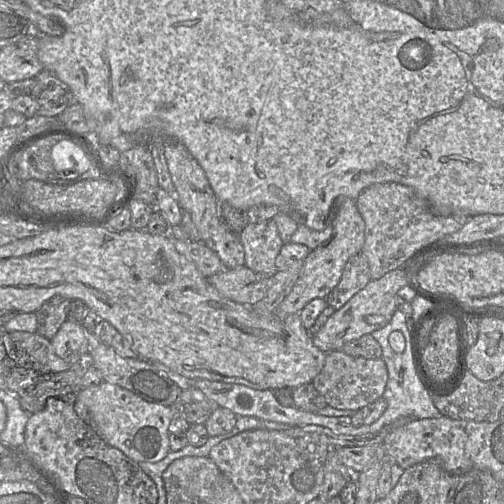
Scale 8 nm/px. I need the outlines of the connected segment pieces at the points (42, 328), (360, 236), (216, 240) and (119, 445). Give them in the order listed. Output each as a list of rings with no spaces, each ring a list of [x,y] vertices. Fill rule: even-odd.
[[[54,296],[36,311],[38,333],[52,339],[62,324],[68,320],[72,300],[63,296]]]
[[[344,197],[339,200],[336,215],[332,221],[332,235],[304,259],[303,268],[291,292],[276,308],[275,314],[285,318],[299,313],[314,298],[326,298],[339,283],[347,260],[361,252],[365,241],[365,223],[358,211],[356,200]]]
[[[220,216],[211,222],[211,245],[219,256],[224,269],[235,269],[245,265],[244,247],[239,235],[232,232]]]
[[[108,382],[83,388],[73,407],[105,443],[137,463],[158,462],[170,451],[169,425],[179,408],[148,402],[132,391]]]

